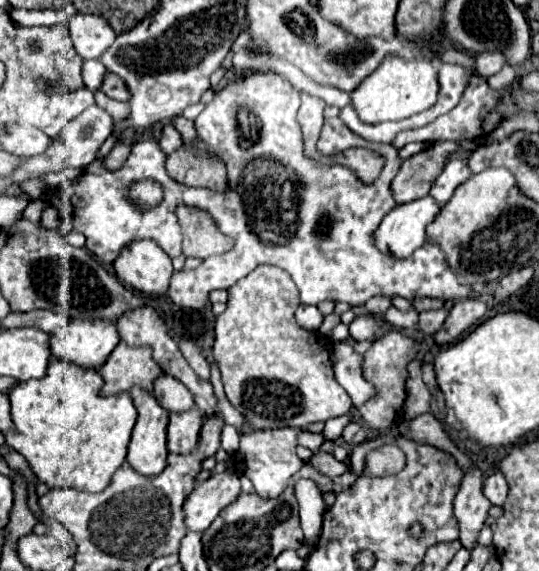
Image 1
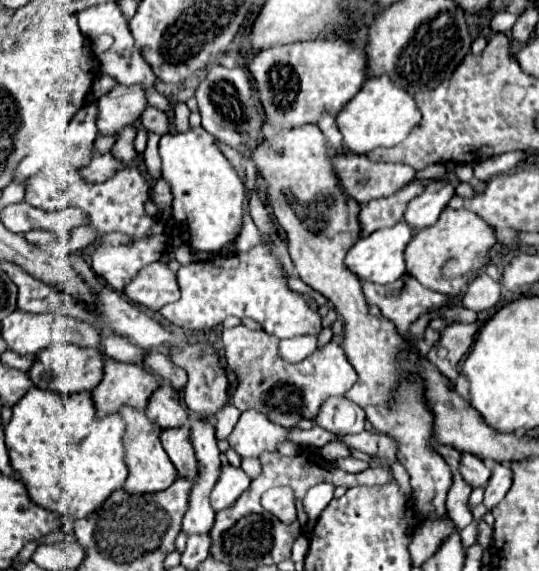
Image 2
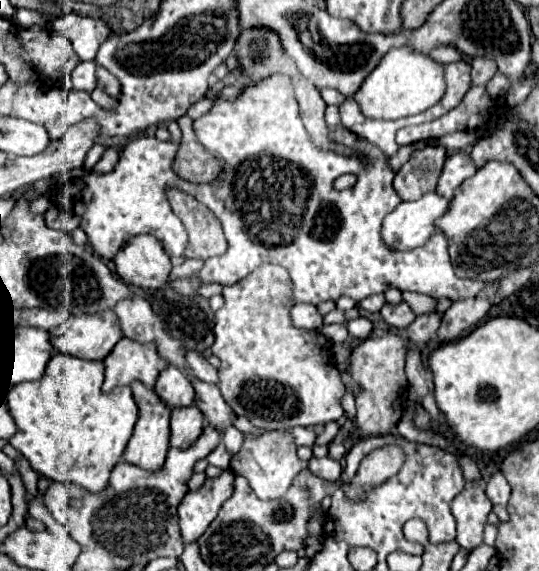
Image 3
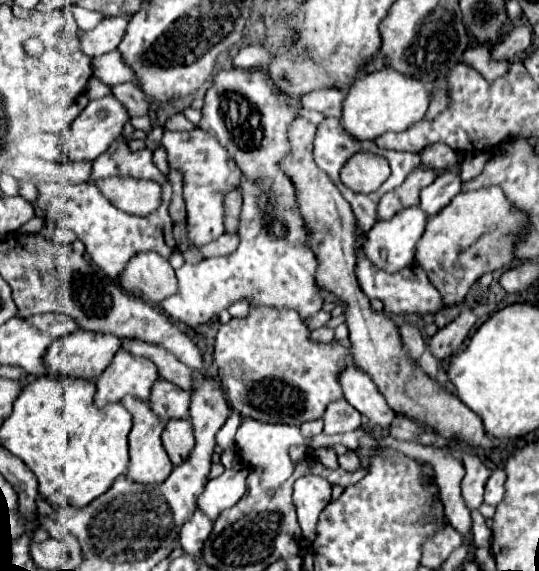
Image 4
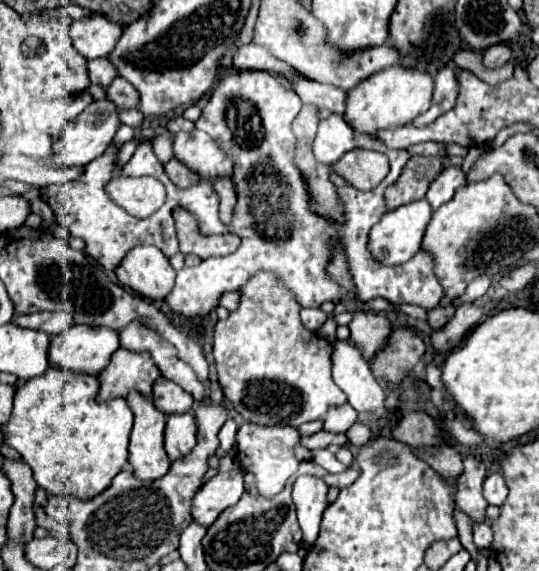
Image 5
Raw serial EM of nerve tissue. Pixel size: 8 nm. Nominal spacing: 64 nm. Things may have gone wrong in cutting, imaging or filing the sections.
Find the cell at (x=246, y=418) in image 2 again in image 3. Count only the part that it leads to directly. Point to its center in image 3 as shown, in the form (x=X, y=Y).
(x=269, y=462)

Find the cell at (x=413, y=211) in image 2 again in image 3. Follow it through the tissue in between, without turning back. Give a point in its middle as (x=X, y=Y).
(x=459, y=167)

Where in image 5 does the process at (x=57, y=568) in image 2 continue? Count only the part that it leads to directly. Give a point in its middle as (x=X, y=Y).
(x=45, y=553)

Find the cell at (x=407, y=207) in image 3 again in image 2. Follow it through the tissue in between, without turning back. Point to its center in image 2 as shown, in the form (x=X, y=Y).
(x=381, y=258)

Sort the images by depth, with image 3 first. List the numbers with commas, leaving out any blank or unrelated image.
3, 1, 5, 4, 2

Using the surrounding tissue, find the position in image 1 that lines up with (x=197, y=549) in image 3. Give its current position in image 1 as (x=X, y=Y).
(x=197, y=549)

